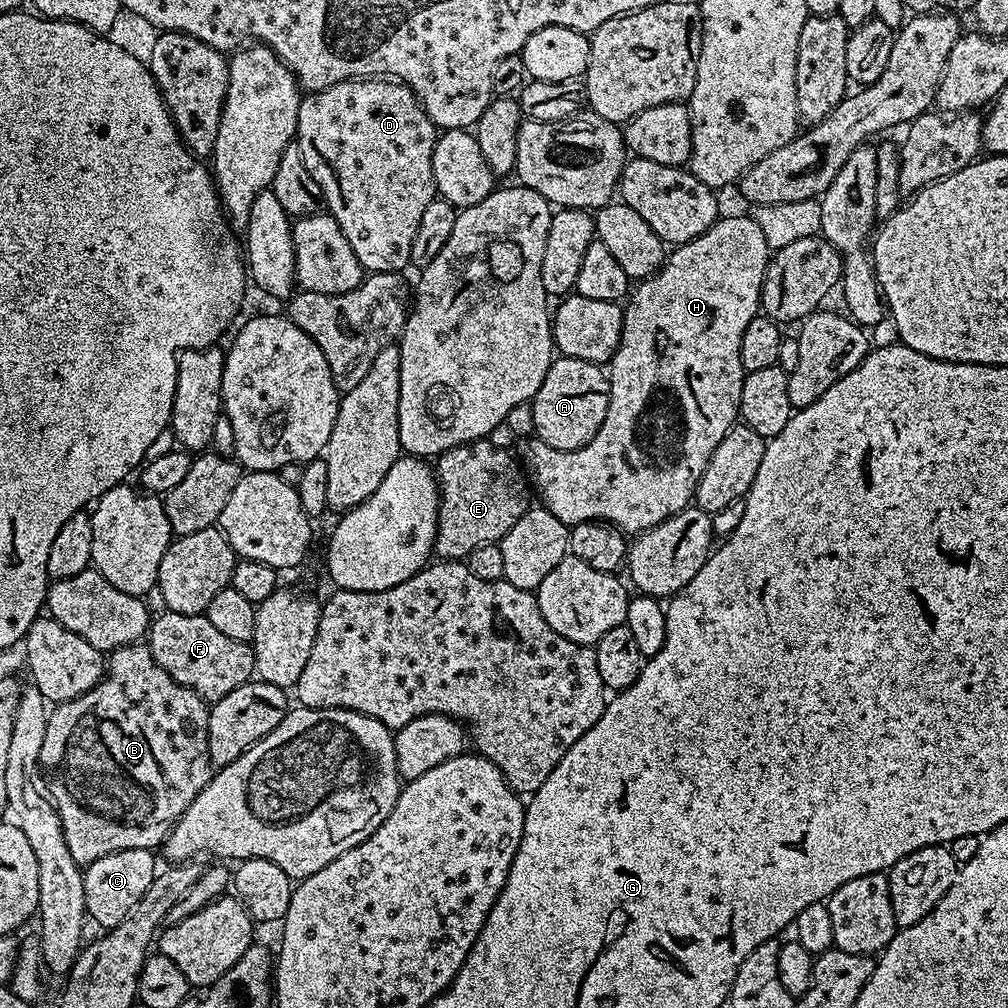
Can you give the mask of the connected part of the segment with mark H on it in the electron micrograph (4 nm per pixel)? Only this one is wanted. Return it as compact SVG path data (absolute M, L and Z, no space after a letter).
M751 215L726 216L717 219L716 223L710 226L710 230L706 230L698 238L685 244L675 245L665 255L663 264L651 276L639 281L631 289L630 295L623 305L624 325L620 335L620 344L610 361L608 409L606 418L602 418L602 426L598 426L598 434L594 434L594 438L590 438L590 442L586 446L573 452L555 452L539 438L529 439L525 443L529 444L524 448L522 464L535 491L536 488L540 491L539 503L563 524L571 526L581 524L584 520L605 520L607 524L613 524L625 534L639 534L658 526L666 518L678 514L683 508L689 507L693 503L698 482L702 478L718 442L722 442L722 438L726 438L732 425L737 423L740 414L740 399L742 398L742 382L746 375L740 357L742 330L746 330L746 326L761 311L760 291L769 264L770 249L758 222L754 222Z

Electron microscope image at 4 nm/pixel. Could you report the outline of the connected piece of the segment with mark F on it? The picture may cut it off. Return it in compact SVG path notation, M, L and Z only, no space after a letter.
M161 611L161 616L151 621L146 633L146 643L158 666L174 678L182 686L194 690L203 700L215 702L230 694L247 680L253 679L256 671L256 655L249 642L234 642L234 638L226 638L202 614L178 614Z

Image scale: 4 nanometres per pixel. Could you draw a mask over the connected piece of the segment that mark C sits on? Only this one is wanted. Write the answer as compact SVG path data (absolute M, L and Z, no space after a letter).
M127 848L126 850L118 850L114 854L106 854L83 869L85 906L91 923L93 920L94 923L101 924L101 929L107 930L118 926L125 920L130 914L130 910L134 910L134 906L138 906L142 894L146 894L146 890L150 890L150 886L154 882L158 871L156 856L157 853L151 848Z

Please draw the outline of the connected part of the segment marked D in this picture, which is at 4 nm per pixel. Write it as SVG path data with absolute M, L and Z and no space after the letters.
M369 78L366 80L347 80L338 82L321 92L307 93L298 106L298 126L296 127L295 144L302 150L302 162L306 162L306 170L310 170L310 178L318 182L324 195L323 203L327 211L336 219L338 226L342 226L342 234L346 234L346 242L358 254L358 262L369 273L373 272L399 272L405 271L410 264L410 246L414 246L414 233L418 231L418 222L422 222L422 214L432 200L437 199L438 193L434 182L432 169L432 155L436 145L438 129L431 118L420 107L418 98L400 81L391 78Z

